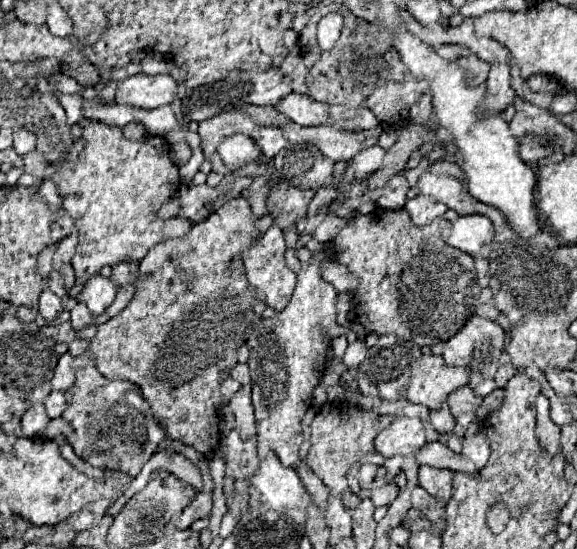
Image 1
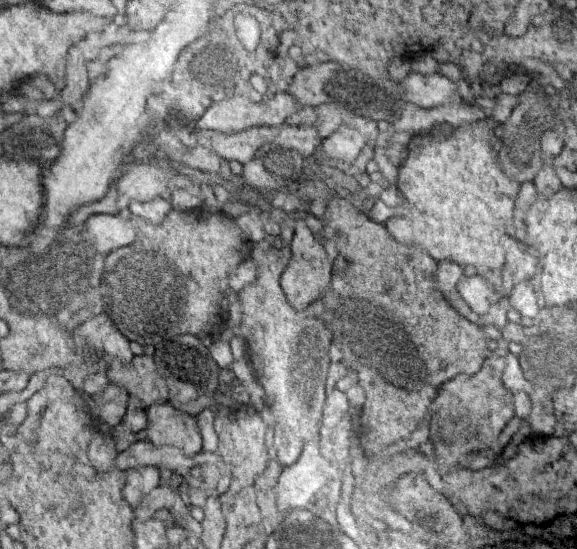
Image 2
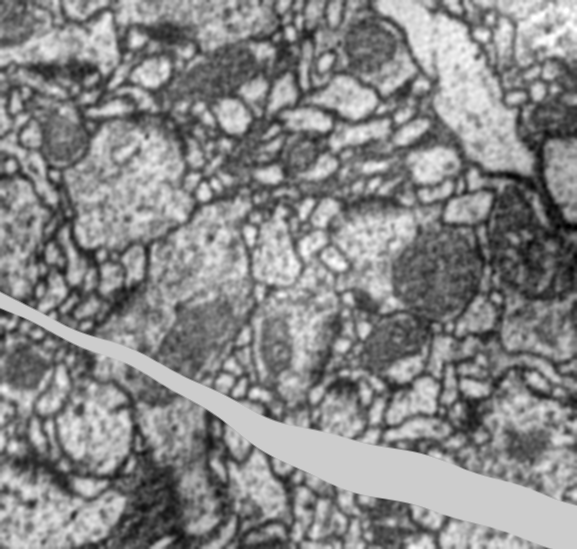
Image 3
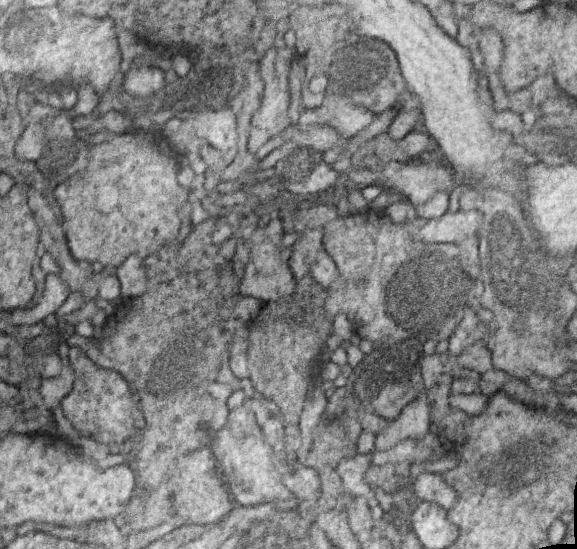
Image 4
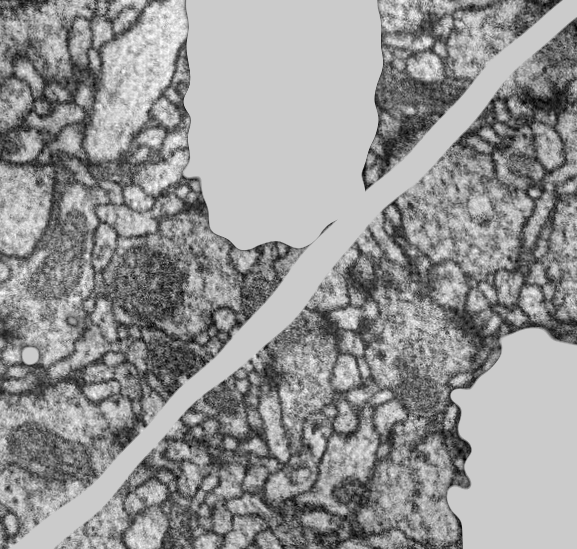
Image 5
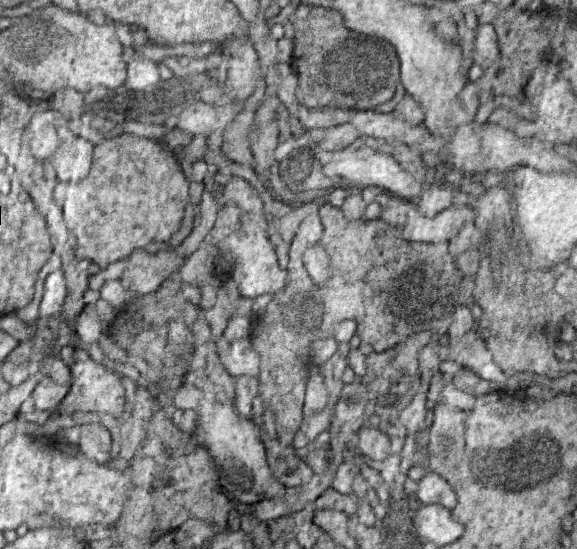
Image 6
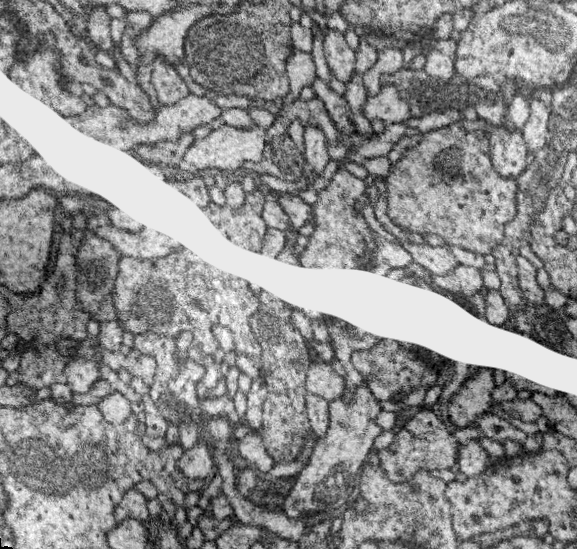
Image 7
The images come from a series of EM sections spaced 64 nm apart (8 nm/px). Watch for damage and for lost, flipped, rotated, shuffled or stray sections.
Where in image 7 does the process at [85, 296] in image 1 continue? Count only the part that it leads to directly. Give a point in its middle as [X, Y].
[463, 282]

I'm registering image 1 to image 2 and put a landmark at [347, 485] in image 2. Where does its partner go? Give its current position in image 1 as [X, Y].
[229, 485]

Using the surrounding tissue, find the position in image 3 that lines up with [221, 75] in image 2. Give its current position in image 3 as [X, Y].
[362, 55]

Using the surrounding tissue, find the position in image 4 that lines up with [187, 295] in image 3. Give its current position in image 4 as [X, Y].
[183, 306]

